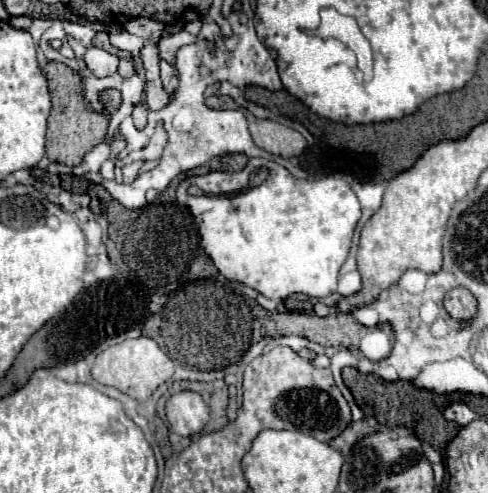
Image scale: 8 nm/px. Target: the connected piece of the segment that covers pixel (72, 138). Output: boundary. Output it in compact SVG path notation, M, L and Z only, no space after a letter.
M49 62L45 68L45 78L51 90L51 114L49 114L49 130L47 132L47 156L51 162L61 162L67 166L79 166L83 156L101 144L107 136L107 114L97 114L87 110L87 102L83 98L83 82L75 70L61 62Z

